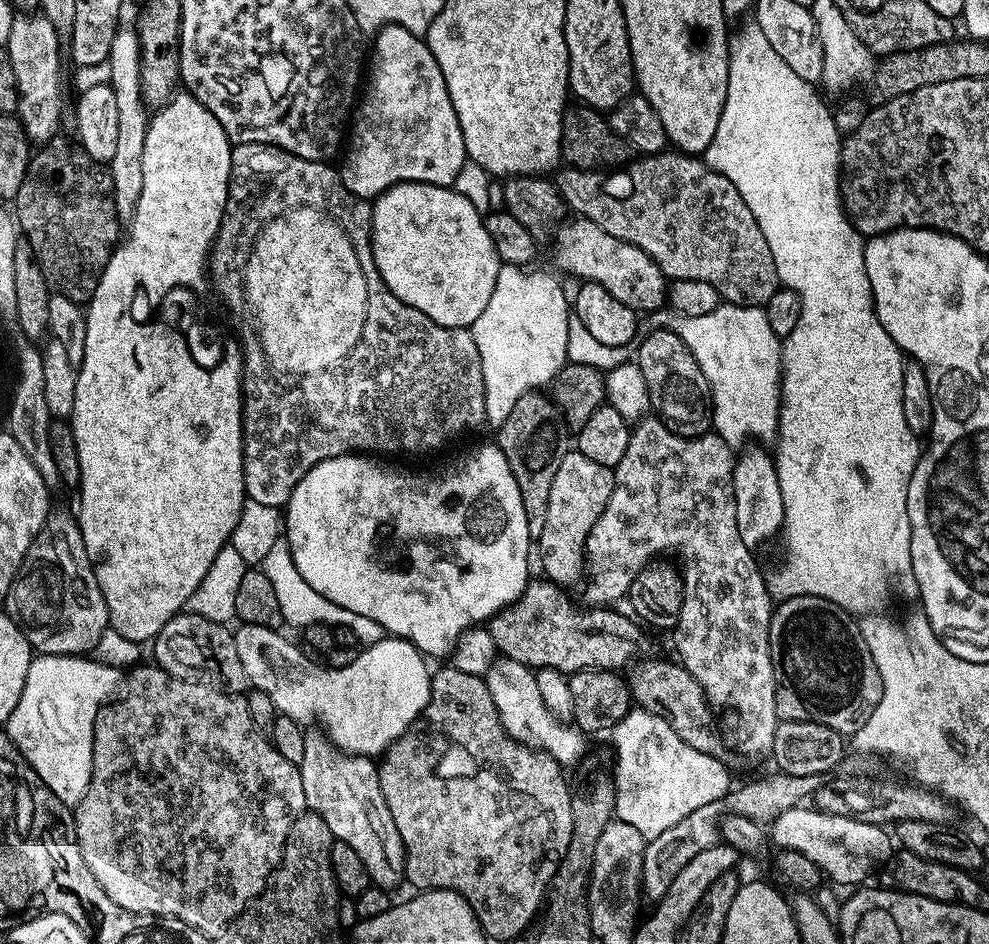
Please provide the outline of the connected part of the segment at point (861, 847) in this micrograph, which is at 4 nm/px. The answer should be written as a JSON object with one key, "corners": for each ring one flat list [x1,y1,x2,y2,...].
{"corners":[[797,806,786,810,779,818,772,821,770,825,770,840,773,840,777,844,775,846,777,849,785,852,797,852,808,858,814,866,820,868,821,873,827,879,829,876,834,883,856,884,852,886,860,886,867,881,864,879,872,871,875,873,893,855,893,837,889,833,887,836,884,832,887,831,878,824,867,824,866,822,858,822,854,818,842,818,841,816,834,816,832,814,822,814,811,806]]}

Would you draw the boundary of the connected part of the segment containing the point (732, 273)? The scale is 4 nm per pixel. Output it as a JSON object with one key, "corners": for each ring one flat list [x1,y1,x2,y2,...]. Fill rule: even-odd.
{"corners":[[665,150,654,156,644,156,643,158,636,159,633,159,627,166,621,167,619,170,609,171,607,174,601,174,599,171,583,172,580,168,565,167,563,169,565,172,557,171,555,173,554,183,556,185,556,191,560,193,560,198,564,201,565,205,571,211,572,208,576,211,573,213,577,217,594,222,602,230,606,230,606,234,610,234,622,242,630,242,634,246,638,246,638,250,645,252,661,268,665,277,671,278,672,280,710,282,710,286,714,286,714,290,718,290,721,301,730,304,743,304,745,306,763,306,767,304,768,299,778,290,774,258,770,254,770,246,766,242,766,238,762,234,762,230,758,226,754,214,750,214,750,206,746,206,742,202,742,194,738,194,734,182,730,182,730,178,726,178,722,174,713,172,704,163,703,159,697,158,692,154,685,154,679,150]]}

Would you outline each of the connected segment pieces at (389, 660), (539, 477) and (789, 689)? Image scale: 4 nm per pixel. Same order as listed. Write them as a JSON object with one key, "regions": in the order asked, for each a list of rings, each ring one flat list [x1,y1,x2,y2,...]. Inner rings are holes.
{"regions":[[[246,623,239,627,234,632,238,662,242,662,249,685,253,689,256,687,277,708,275,711,279,715,288,716,301,726,316,723,329,743,347,755,383,757,388,747,423,717,432,689,432,676,424,665,425,657,412,647,410,640,380,639,376,644,367,645,361,656,353,655,345,668,320,668,316,672,315,666,308,661,309,653,303,647,295,648,286,637,279,636,281,633,277,629]],[[529,394,521,397,510,411,510,416,499,421,494,437,497,449,505,458,522,496,526,518,528,519,528,535,538,538,542,534,542,526,546,522,546,506,550,498,550,482,554,482,558,457,561,455,560,440,556,437,556,428,551,423,556,419,555,401,549,395]],[[791,596,775,605,768,627,770,662,774,666,776,687,776,715,781,721,814,722,830,726,841,734,857,732,870,718,874,706,882,698,882,678,870,650,860,637,860,629,851,624,849,613,843,612,822,596]]]}

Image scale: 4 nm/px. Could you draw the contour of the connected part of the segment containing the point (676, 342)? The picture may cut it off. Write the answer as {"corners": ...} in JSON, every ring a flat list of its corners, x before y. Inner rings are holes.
{"corners":[[652,330,640,344,634,356,635,364,646,378,646,390,650,394,652,412,674,434,703,436,710,428,710,397,708,383,679,335,674,330]]}

